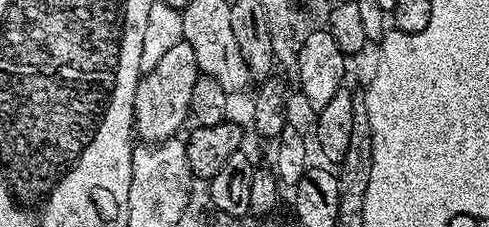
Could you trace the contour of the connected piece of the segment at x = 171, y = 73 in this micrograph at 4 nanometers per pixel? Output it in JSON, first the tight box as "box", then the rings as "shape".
{"box":[134,41,200,143],"shape":[[[186,41],[174,44],[154,68],[143,71],[140,83],[134,96],[134,130],[140,134],[145,143],[165,142],[167,138],[177,137],[181,132],[180,125],[189,121],[190,96],[194,89],[194,80],[200,78],[198,56],[194,56],[194,48]]]}

